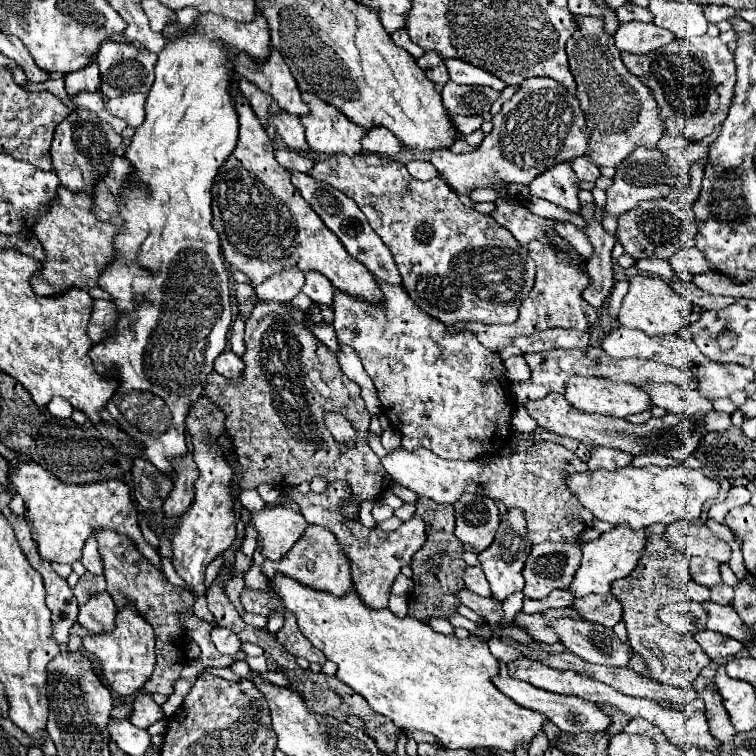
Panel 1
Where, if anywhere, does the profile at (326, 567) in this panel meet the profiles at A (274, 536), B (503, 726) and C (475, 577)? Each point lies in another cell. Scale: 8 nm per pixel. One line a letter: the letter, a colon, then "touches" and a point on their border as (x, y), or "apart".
A: touches (291, 548)
B: touches (309, 585)
C: apart

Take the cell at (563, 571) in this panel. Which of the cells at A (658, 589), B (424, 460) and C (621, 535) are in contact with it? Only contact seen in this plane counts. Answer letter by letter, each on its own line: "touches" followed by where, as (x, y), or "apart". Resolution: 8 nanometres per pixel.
A: apart
B: touches (555, 541)
C: touches (579, 565)

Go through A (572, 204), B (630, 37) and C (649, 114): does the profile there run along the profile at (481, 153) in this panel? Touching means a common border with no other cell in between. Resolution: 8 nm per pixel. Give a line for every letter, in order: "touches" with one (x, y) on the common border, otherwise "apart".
A: touches (548, 169)
B: apart
C: touches (585, 123)

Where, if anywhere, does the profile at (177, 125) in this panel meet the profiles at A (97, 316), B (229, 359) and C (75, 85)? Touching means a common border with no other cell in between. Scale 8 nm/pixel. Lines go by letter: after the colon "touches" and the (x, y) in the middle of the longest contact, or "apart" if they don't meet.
A: touches (114, 323)
B: touches (216, 357)
C: apart

